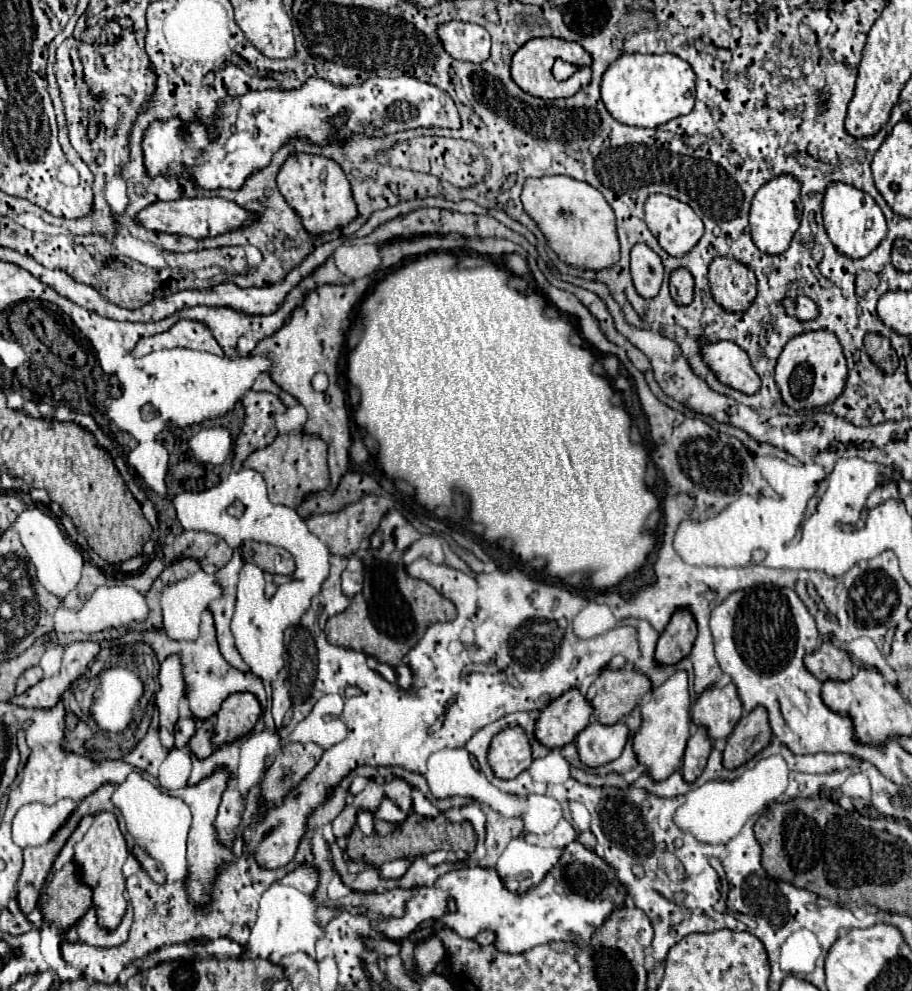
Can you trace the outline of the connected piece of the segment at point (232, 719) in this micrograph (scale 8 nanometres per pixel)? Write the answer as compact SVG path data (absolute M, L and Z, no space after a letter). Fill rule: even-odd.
M249 691L229 695L217 711L217 723L213 729L213 745L225 745L245 733L249 733L261 715L257 697Z

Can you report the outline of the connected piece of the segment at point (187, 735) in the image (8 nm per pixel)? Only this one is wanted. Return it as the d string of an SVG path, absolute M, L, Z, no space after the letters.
M181 717L175 725L175 747L185 747L187 741L191 739L191 735L195 733L195 719L189 717Z

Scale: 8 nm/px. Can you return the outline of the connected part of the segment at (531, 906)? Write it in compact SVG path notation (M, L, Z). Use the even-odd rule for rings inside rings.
M579 841L569 843L557 863L556 873L548 873L544 879L535 887L531 887L527 893L517 893L517 891L509 891L503 883L503 879L499 877L497 869L483 869L481 865L473 865L473 867L463 867L463 869L451 869L445 875L441 875L431 887L419 887L415 891L415 895L407 901L405 905L405 915L403 917L375 917L375 913L367 913L365 907L351 907L351 915L365 915L371 921L371 927L381 933L387 935L387 939L391 941L413 941L419 943L425 937L431 937L435 931L439 929L455 929L455 933L459 933L459 937L467 937L467 939L475 939L477 933L481 931L493 931L495 933L495 947L503 953L525 953L527 949L533 949L535 945L545 945L551 941L571 941L575 945L579 945L579 949L587 949L591 945L591 937L593 933L607 921L607 917L611 917L611 913L615 913L617 909L627 905L627 893L623 891L623 883L617 877L615 867L611 867L605 861L605 875L601 875L603 871L603 861L599 857L589 857L589 849L585 845L581 845ZM449 899L455 901L455 911L449 909ZM423 921L435 921L431 927L423 927Z

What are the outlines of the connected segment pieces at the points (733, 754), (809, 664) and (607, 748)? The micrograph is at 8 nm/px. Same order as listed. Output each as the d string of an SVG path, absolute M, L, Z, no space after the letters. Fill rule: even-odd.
M759 707L745 713L733 733L727 739L723 751L723 763L727 769L735 769L749 761L757 751L761 751L771 741L771 727L767 725L767 709Z
M823 643L817 651L809 653L805 657L805 667L819 681L827 681L827 679L845 681L845 679L851 679L855 673L849 653L835 647L833 643Z
M593 719L579 735L577 735L577 749L581 761L589 767L597 767L617 759L629 739L629 727L623 721L615 725L603 725Z

